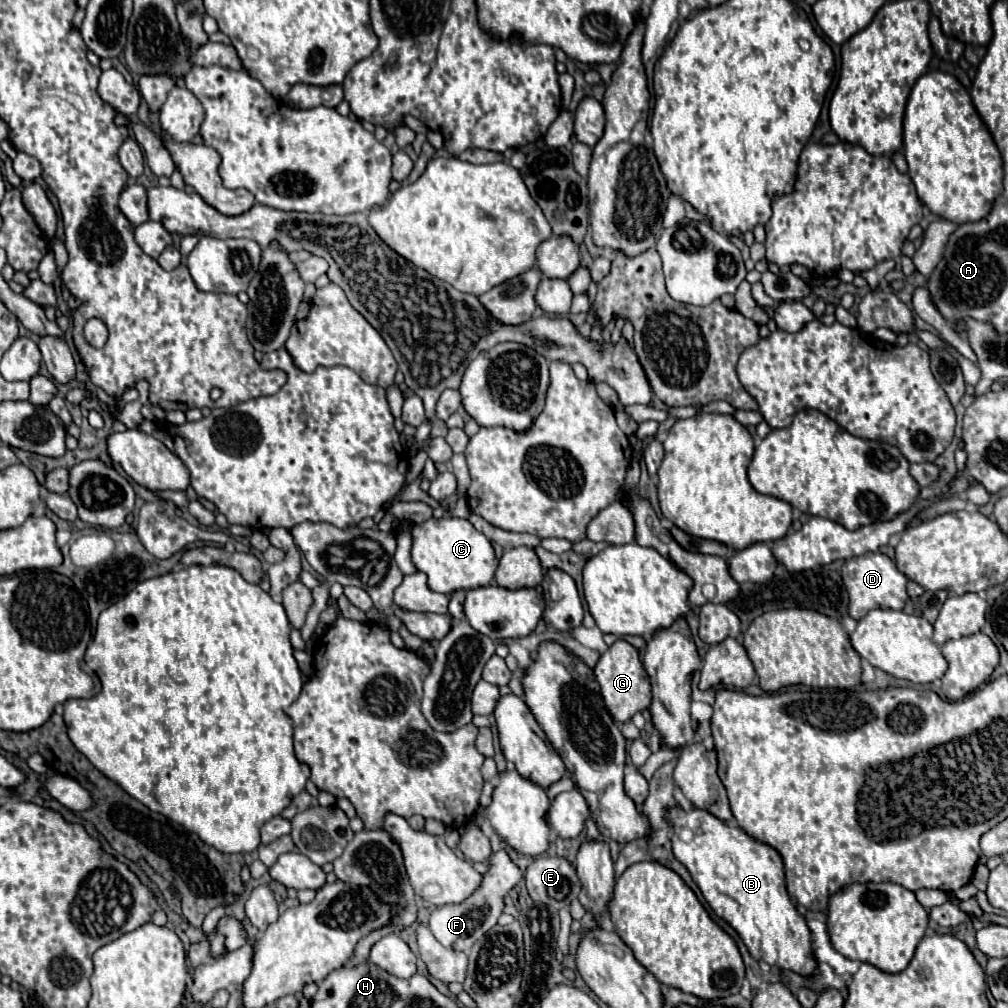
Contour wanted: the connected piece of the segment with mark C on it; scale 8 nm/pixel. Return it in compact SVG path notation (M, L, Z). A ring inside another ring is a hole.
M441 517L427 519L411 529L411 561L413 565L427 575L427 587L437 593L451 595L457 589L475 589L489 585L497 571L495 551L489 539L479 533L467 519L459 517Z

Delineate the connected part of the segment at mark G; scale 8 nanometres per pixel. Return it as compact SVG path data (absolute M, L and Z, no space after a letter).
M615 641L599 659L595 667L595 677L601 685L601 695L605 701L605 707L613 715L617 723L629 721L637 711L643 711L651 705L651 683L647 677L647 671L641 661L639 649L635 649L627 641Z

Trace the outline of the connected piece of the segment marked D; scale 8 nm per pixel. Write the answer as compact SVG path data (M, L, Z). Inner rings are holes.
M867 553L861 557L851 557L843 563L841 569L843 583L849 593L849 615L853 619L861 619L871 609L903 609L905 601L909 599L905 585L907 577L897 569L897 565L883 553Z

